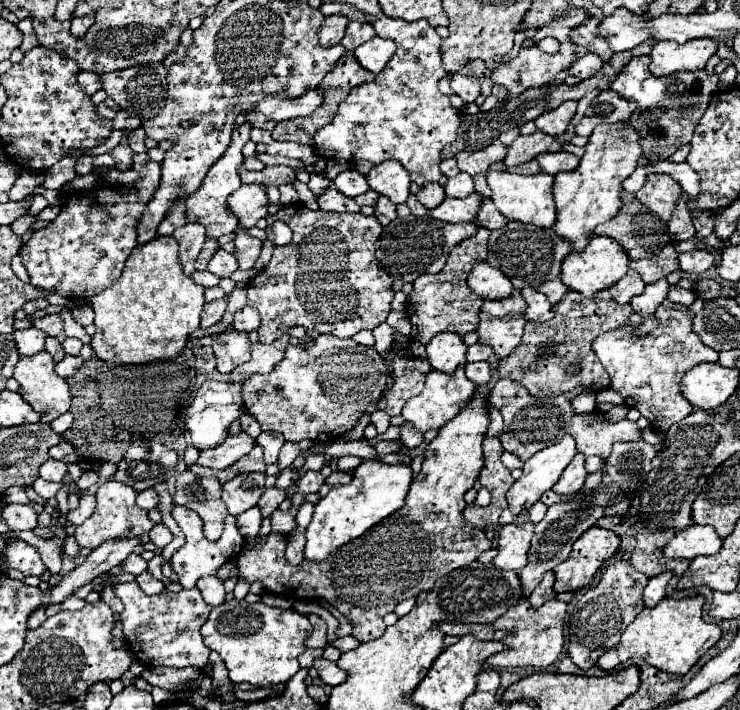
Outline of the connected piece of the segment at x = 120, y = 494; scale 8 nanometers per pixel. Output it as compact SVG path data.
M104 482L98 488L98 504L94 514L84 520L76 528L76 540L84 548L96 548L108 538L124 538L124 536L144 536L154 528L154 522L148 518L148 512L136 506L136 496L138 492L132 486L126 486L124 482Z

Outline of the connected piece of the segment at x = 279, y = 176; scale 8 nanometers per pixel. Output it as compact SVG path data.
M244 164L238 170L242 184L265 184L279 187L292 184L296 179L295 171L284 165L266 167L262 171L248 171Z

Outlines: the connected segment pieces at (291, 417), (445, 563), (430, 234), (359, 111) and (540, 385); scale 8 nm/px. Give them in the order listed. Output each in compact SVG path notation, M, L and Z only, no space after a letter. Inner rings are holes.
M322 334L316 344L304 348L290 344L284 360L270 374L254 374L244 382L242 398L262 430L280 432L290 442L304 438L332 442L354 428L366 406L382 396L384 386L386 362L374 348L356 344L352 338Z
M482 396L474 400L450 422L440 428L438 436L426 446L426 460L406 496L406 506L390 514L384 522L372 526L360 538L346 542L332 552L332 560L312 562L304 560L300 566L286 562L284 550L288 538L270 532L262 546L244 550L238 556L240 578L260 580L266 590L292 600L326 600L352 624L352 636L360 642L376 640L384 634L384 614L420 592L432 590L434 582L456 568L468 566L484 550L492 548L484 532L466 526L462 512L466 508L464 494L474 486L484 462L482 440L488 428L484 414L486 402Z
M408 216L408 218L396 218L392 224L388 224L378 242L376 242L376 260L392 278L400 278L404 282L414 282L422 274L436 274L446 264L446 256L440 256L442 252L448 252L450 248L458 246L464 238L472 236L476 232L474 222L458 222L458 224L442 224L440 220L434 220L432 216Z
M382 16L372 26L378 36L392 38L396 42L396 52L390 58L390 62L384 66L384 70L374 78L374 82L354 88L348 94L348 98L340 104L334 120L316 132L314 136L316 152L322 158L336 158L336 160L348 160L348 162L368 160L372 164L382 164L394 158L408 170L410 180L414 184L424 186L428 182L438 182L442 176L438 168L440 150L456 138L456 132L460 126L460 110L452 108L448 96L444 96L438 90L438 80L448 74L442 66L442 54L440 54L442 38L426 20L406 22L400 18L392 20L388 16Z
M568 290L568 294L554 306L552 320L544 324L526 322L520 344L504 360L500 360L500 378L512 378L524 384L530 394L536 394L536 398L564 394L572 400L574 396L584 392L600 392L608 388L608 374L592 352L592 342L598 334L622 326L630 318L630 314L632 306L620 306L612 302L608 290L600 290L590 298L578 294L576 290ZM572 362L580 364L580 372L576 376L566 374L566 366Z

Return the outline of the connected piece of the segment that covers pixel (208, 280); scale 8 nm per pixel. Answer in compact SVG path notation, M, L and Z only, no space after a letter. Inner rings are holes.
M204 270L204 272L194 272L192 274L192 280L196 282L196 284L200 284L200 286L204 286L204 288L208 288L208 286L216 286L218 282L220 282L220 278L216 278L212 272L208 272L208 270Z

